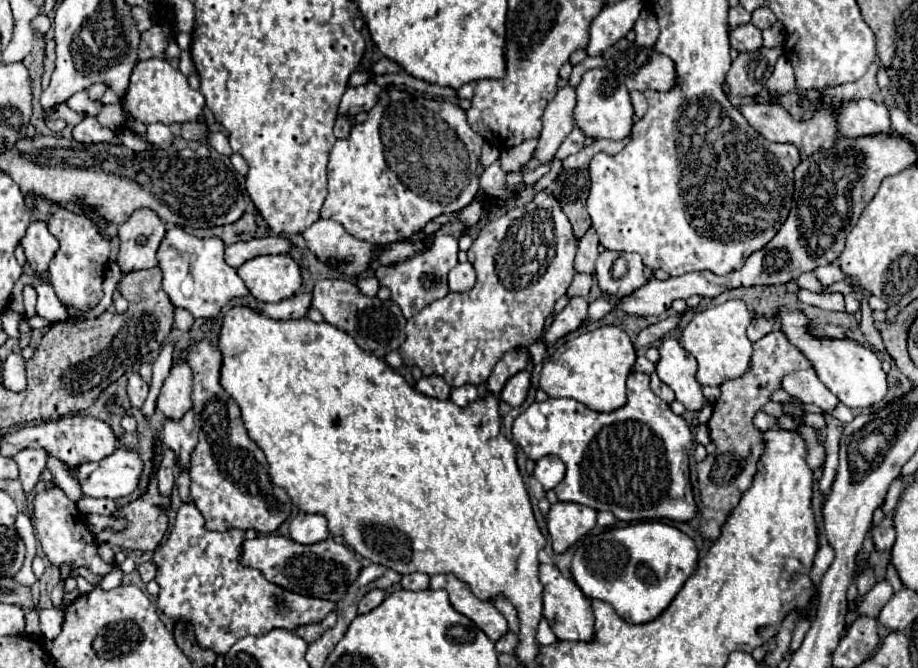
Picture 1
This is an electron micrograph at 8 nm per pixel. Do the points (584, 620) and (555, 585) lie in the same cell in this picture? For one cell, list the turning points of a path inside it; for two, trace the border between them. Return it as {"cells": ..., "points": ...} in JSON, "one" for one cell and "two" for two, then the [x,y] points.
{"cells":"one","points":[[570,600]]}

